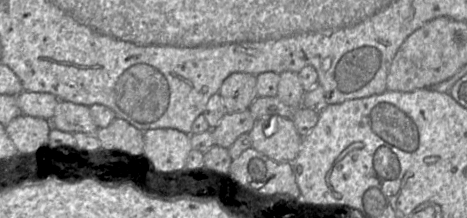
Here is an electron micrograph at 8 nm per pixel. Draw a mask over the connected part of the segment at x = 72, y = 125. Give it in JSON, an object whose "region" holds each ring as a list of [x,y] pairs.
{"region":[[[59,100],[50,122],[52,128],[68,133],[83,132],[96,135],[98,130],[89,106],[65,100]]]}

